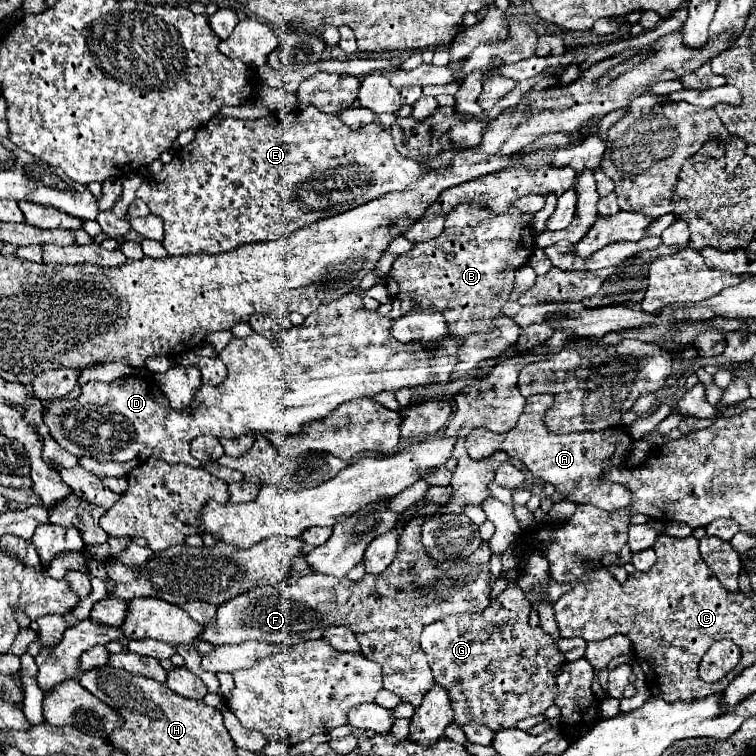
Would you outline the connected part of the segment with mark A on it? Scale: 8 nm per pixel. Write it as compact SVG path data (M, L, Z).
M533 395L527 397L525 413L519 417L515 429L505 435L497 435L484 428L473 429L467 437L467 451L474 460L485 459L495 451L505 451L509 457L519 459L525 467L545 483L553 483L557 493L569 493L573 503L591 503L605 511L615 511L631 503L631 491L627 487L603 481L603 469L611 465L621 465L625 461L631 437L623 429L605 429L603 433L571 433L555 435L543 425L543 415L547 407L553 405L553 395Z

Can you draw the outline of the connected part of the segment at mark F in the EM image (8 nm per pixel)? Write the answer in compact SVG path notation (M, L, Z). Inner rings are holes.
M425 515L405 525L399 535L397 557L381 575L365 575L357 583L345 577L337 583L337 579L331 581L329 577L311 573L299 579L287 579L275 587L255 587L219 605L213 625L205 623L199 637L213 645L243 643L249 639L299 643L303 639L321 637L329 625L351 627L363 655L383 667L383 687L401 697L401 701L419 707L423 695L435 683L425 653L421 653L419 647L421 631L447 615L483 613L483 609L489 607L491 593L491 553L487 543L481 543L477 551L459 563L435 563L427 557L425 549L419 547L421 537L415 539L415 523L423 523L423 519Z

